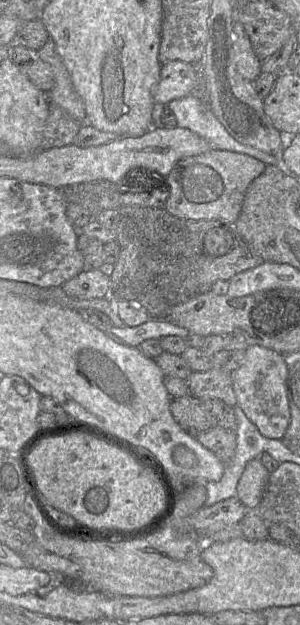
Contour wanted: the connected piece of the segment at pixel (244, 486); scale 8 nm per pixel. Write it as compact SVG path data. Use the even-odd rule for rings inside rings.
M259 456L246 465L237 487L237 498L248 510L255 510L261 502L270 473Z

